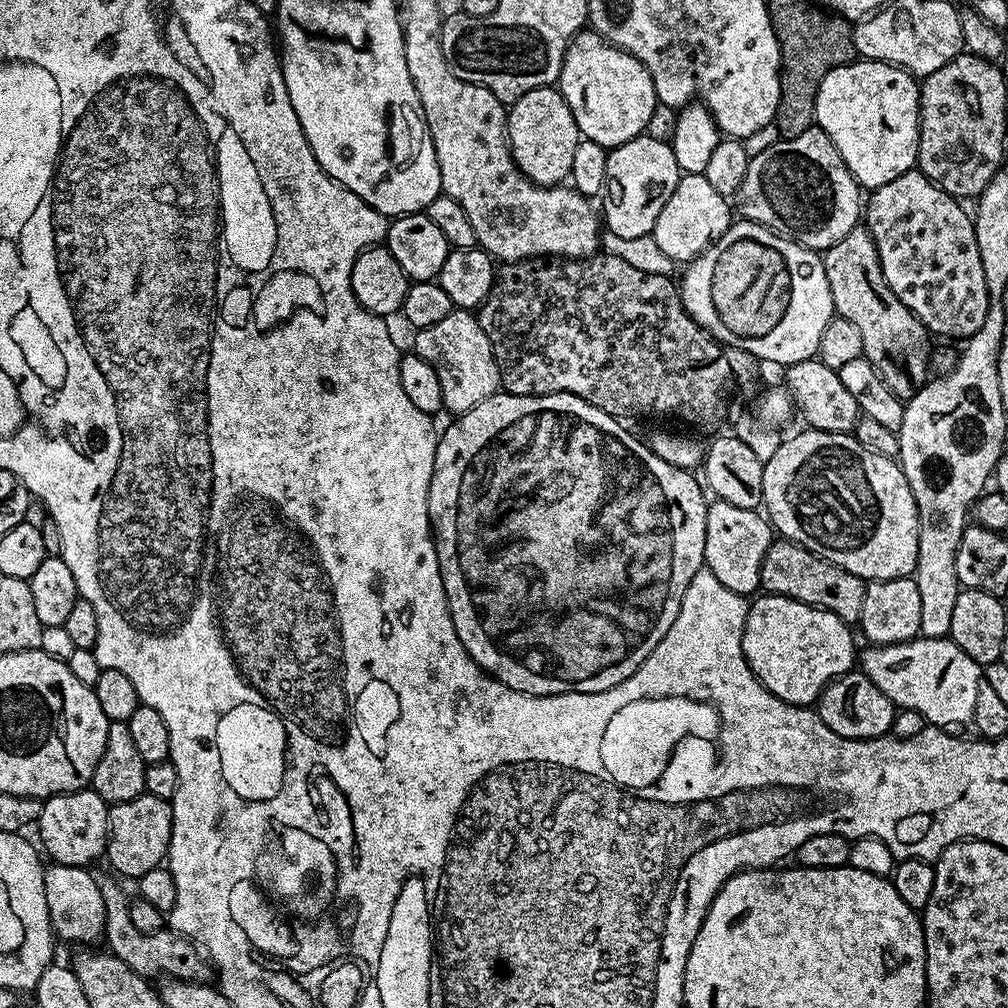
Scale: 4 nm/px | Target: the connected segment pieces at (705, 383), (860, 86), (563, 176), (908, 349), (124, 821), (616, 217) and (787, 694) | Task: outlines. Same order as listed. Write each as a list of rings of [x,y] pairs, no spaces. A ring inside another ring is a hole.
[[[600,250],[578,260],[537,258],[501,263],[490,294],[478,309],[478,319],[482,330],[486,330],[486,338],[490,338],[490,346],[498,362],[503,391],[512,396],[549,396],[555,392],[569,392],[581,396],[587,404],[598,406],[598,410],[617,418],[680,416],[682,423],[693,424],[696,428],[712,428],[715,424],[722,423],[724,415],[728,412],[728,387],[733,387],[734,381],[730,362],[726,362],[726,354],[720,341],[712,339],[686,311],[684,303],[680,300],[677,285],[669,277],[662,274],[646,274],[646,270],[638,270],[635,266],[630,266],[630,262],[622,262],[622,258],[618,258],[612,252]]]
[[[857,58],[850,64],[831,68],[818,86],[815,123],[834,142],[842,162],[850,170],[861,189],[871,190],[894,182],[902,174],[917,167],[916,151],[920,141],[920,84],[905,68],[881,60]]]
[[[552,86],[535,88],[519,96],[507,109],[507,114],[508,145],[512,148],[512,157],[520,168],[520,173],[533,184],[563,185],[571,177],[574,166],[574,146],[578,146],[578,142],[582,138],[578,126],[574,122],[574,114],[568,103],[564,101],[564,95]]]
[[[867,227],[852,228],[846,238],[826,249],[822,259],[835,315],[854,322],[862,334],[863,359],[871,362],[882,382],[890,386],[898,399],[907,402],[930,379],[928,329],[909,308],[898,302],[894,290],[890,290]]]
[[[143,794],[130,801],[114,804],[108,810],[106,860],[121,877],[139,878],[146,870],[161,867],[168,859],[172,833],[172,805],[162,798]],[[124,875],[124,876],[123,876]]]
[[[641,134],[611,149],[606,162],[606,182],[602,193],[602,220],[607,231],[618,234],[618,238],[651,236],[654,222],[658,222],[658,214],[662,214],[662,206],[666,206],[670,194],[674,194],[674,186],[678,186],[681,175],[669,142],[655,141]]]
[[[760,594],[749,603],[744,619],[742,654],[768,692],[788,704],[812,706],[830,681],[853,671],[858,647],[852,631],[838,614],[830,614],[789,596]]]

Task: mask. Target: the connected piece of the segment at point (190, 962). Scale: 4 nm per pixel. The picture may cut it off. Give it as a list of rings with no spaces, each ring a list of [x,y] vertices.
[[[100,880],[100,890],[102,892],[102,902],[107,906],[104,915],[104,935],[102,937],[107,951],[113,952],[130,970],[134,970],[138,975],[145,978],[160,976],[169,980],[187,980],[189,982],[208,982],[213,979],[214,969],[206,959],[205,953],[197,945],[193,944],[187,936],[181,936],[179,932],[171,930],[161,930],[154,934],[142,934],[142,930],[137,930],[134,922],[130,922],[130,896],[120,889],[121,881]]]

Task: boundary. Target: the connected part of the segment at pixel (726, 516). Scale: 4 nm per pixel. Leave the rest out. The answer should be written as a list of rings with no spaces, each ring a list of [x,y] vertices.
[[[713,499],[709,503],[704,563],[707,571],[712,572],[714,578],[726,586],[726,590],[734,590],[738,595],[748,598],[760,588],[762,562],[773,539],[774,529],[771,523],[757,509],[730,506],[730,502],[725,500]]]

